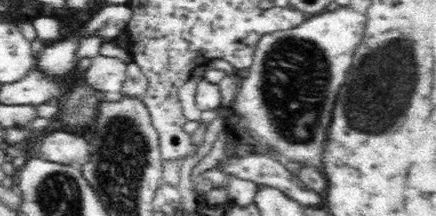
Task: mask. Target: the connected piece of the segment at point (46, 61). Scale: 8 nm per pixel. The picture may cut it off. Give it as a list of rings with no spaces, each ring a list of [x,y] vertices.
[[[70,39],[68,43],[62,43],[58,47],[44,47],[35,56],[35,69],[42,69],[52,77],[66,77],[75,69],[77,50],[74,49],[74,41]]]

